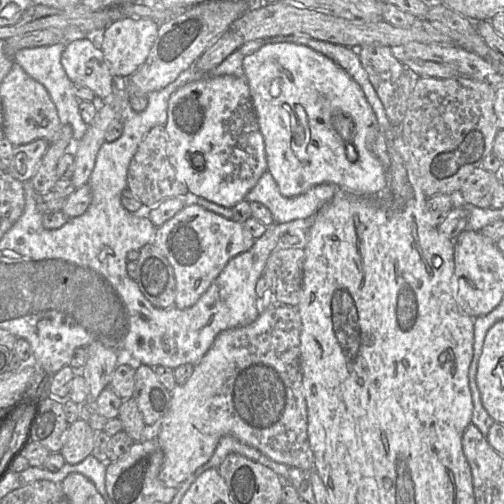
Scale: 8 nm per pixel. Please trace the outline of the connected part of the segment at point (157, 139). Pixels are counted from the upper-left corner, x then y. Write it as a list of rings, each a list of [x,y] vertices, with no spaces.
[[[164,125],[153,127],[139,144],[128,168],[127,188],[147,208],[155,207],[166,199],[189,193],[187,185],[177,178],[168,159],[167,132]]]

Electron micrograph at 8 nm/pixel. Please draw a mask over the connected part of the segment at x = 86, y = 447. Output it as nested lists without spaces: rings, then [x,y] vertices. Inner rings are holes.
[[[78,419],[69,423],[60,454],[67,464],[78,464],[92,453],[94,431],[85,421]]]

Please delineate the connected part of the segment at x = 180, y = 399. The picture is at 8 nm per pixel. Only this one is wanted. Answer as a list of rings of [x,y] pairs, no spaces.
[[[271,305],[251,324],[222,331],[182,385],[171,390],[168,411],[162,417],[157,440],[163,451],[160,480],[179,488],[212,457],[219,440],[227,435],[259,450],[271,460],[304,471],[314,470],[308,439],[307,404],[302,388],[302,320],[297,306]]]

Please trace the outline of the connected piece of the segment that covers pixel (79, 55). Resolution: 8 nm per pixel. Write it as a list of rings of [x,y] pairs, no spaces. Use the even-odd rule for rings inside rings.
[[[89,39],[69,42],[62,53],[61,64],[72,83],[91,89],[98,103],[106,102],[114,96],[113,75],[99,45]]]

